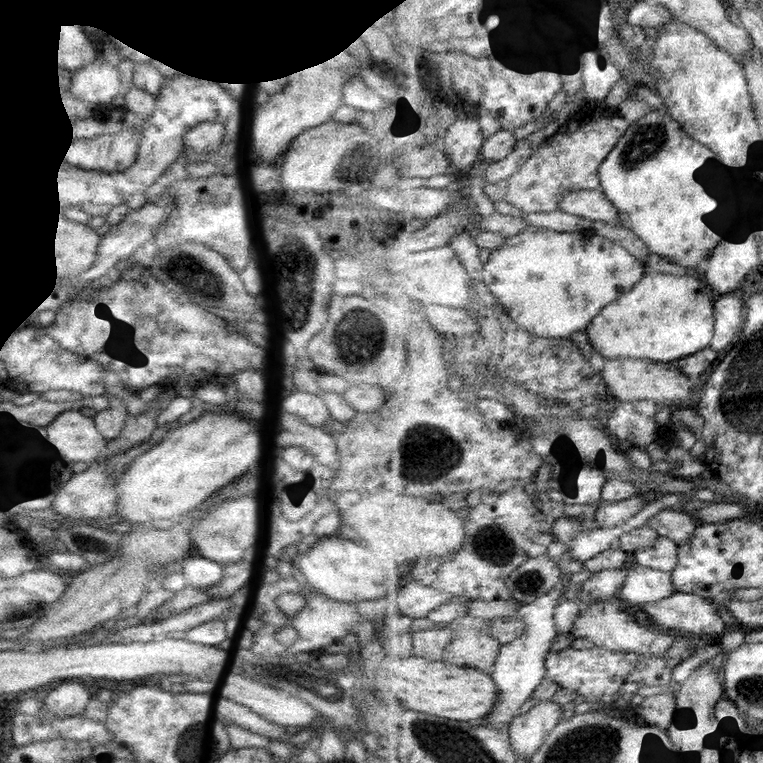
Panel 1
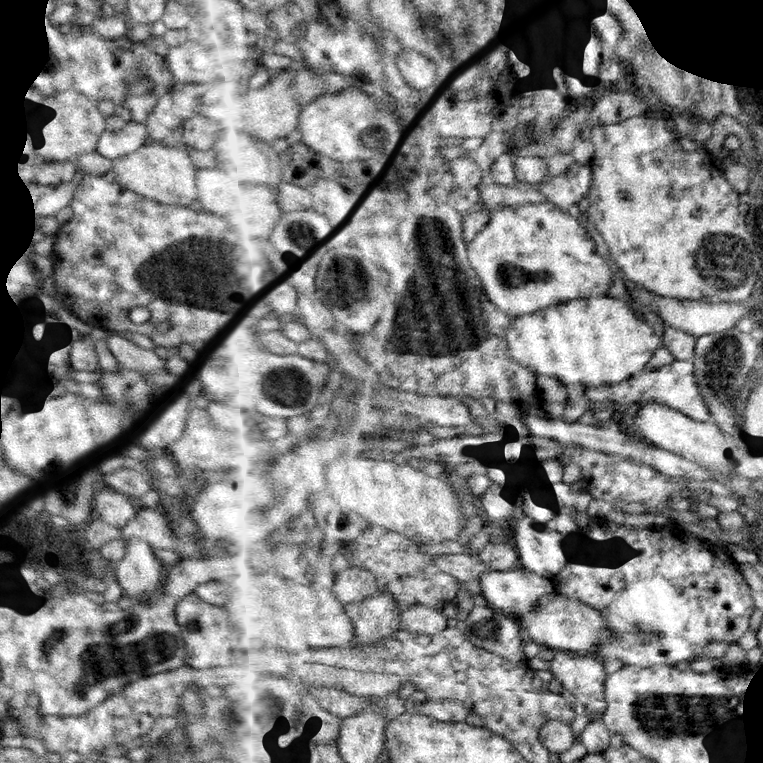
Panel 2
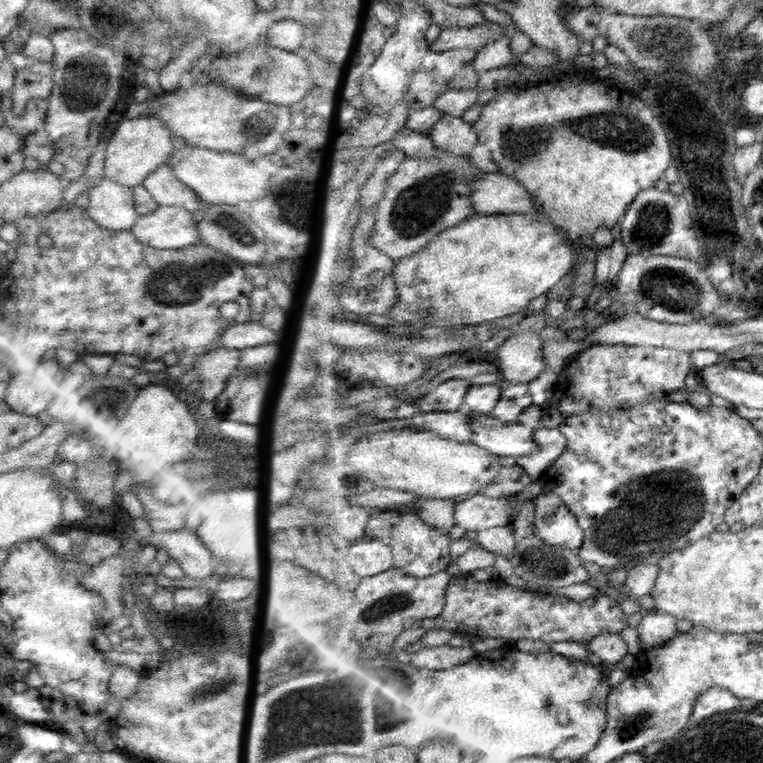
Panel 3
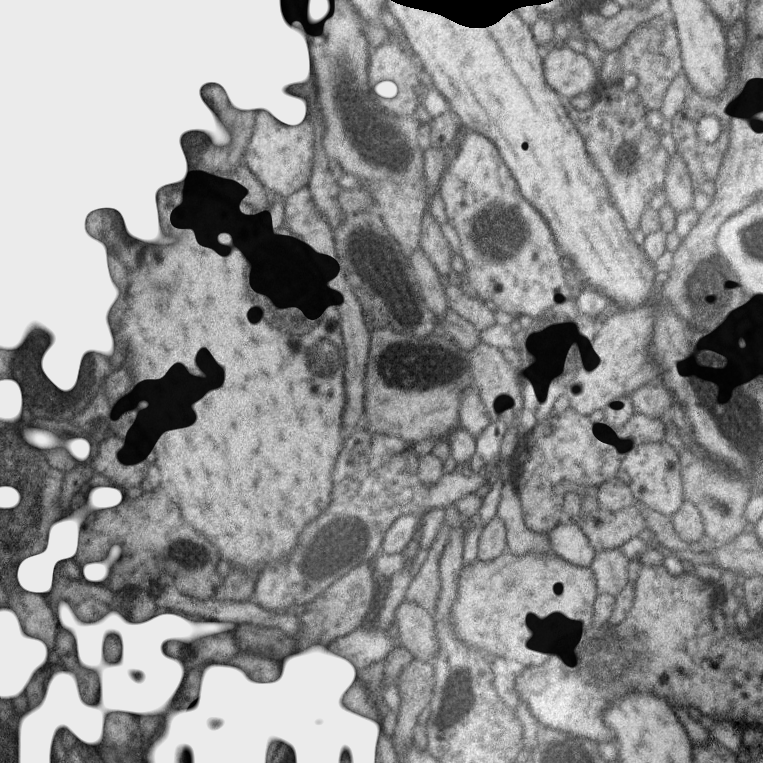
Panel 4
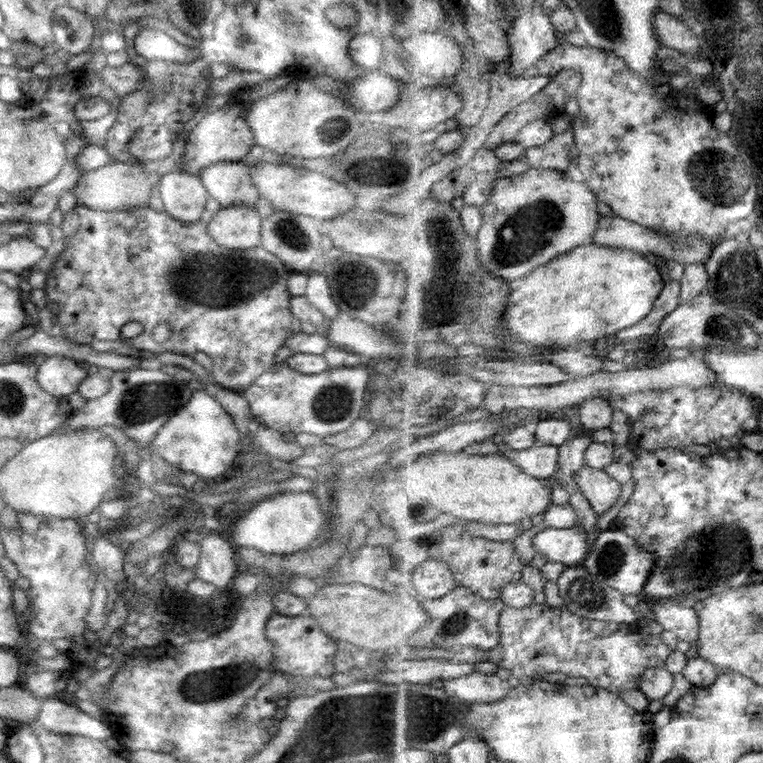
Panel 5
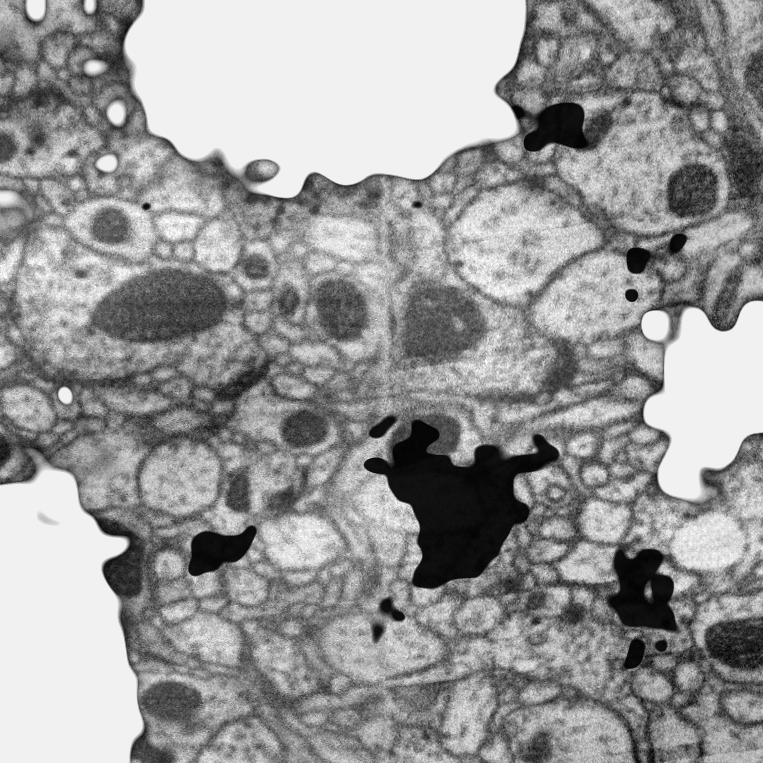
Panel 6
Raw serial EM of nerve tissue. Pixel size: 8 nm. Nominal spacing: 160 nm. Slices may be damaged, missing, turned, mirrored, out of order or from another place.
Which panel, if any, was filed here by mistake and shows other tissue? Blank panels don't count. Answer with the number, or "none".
4

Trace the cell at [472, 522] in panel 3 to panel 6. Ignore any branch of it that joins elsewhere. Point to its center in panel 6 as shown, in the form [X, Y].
[589, 564]

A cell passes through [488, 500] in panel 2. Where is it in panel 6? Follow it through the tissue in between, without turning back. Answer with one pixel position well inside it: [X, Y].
[541, 477]

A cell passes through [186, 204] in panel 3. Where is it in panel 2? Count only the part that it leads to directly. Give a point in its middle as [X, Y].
[251, 162]

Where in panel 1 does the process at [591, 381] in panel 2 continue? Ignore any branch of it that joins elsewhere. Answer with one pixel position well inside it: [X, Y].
[667, 318]

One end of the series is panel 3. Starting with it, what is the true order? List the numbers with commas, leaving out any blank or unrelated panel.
3, 5, 2, 6, 1

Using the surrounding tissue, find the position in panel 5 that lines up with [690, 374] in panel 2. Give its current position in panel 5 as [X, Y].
[716, 294]

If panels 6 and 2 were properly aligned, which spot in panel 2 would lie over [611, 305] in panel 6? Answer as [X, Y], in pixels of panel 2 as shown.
[615, 349]

